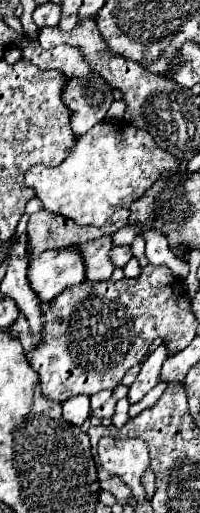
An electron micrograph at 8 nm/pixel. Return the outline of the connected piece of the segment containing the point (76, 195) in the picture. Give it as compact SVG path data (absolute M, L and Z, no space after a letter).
M119 120L95 124L87 134L79 136L75 140L75 146L71 146L67 158L59 166L33 166L31 170L27 170L25 184L35 190L35 196L41 200L45 210L69 218L79 226L103 226L115 210L131 206L131 202L139 200L145 194L145 190L149 190L149 186L153 186L163 174L175 172L177 168L179 160L173 154L159 150L153 138L147 134L147 130L133 128L127 122Z

